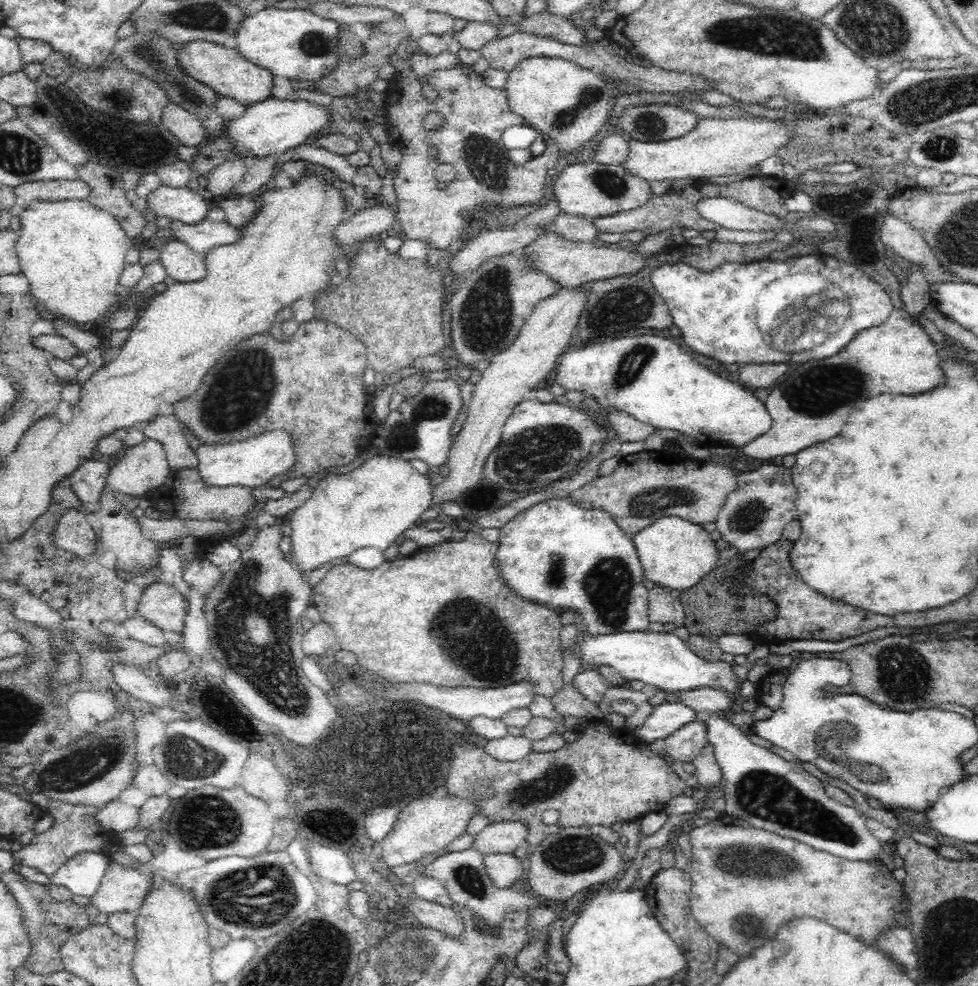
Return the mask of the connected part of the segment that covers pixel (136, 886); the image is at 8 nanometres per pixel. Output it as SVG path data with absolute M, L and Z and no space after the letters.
M110 859L90 902L108 915L137 911L146 896L148 883L148 876L138 868L128 868Z

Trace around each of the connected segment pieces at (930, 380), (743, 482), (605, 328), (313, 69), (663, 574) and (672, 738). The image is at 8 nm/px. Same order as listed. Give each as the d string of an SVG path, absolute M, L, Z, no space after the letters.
M903 308L894 309L884 324L858 332L836 356L830 356L826 360L810 360L790 372L784 382L770 388L770 396L764 404L772 419L772 426L766 434L742 446L742 454L756 460L770 460L786 454L797 454L802 448L828 440L830 436L838 436L838 432L846 424L846 416L858 400L878 394L920 394L937 388L945 380L941 361L942 357L938 355L934 342L914 321L914 315Z
M772 463L762 465L756 470L738 472L738 488L731 492L725 500L724 506L720 508L715 523L720 533L720 538L726 542L727 547L736 549L737 552L746 553L750 550L762 550L783 538L785 526L794 518L797 518L797 490L794 486L790 467L778 466Z
M645 263L640 270L632 274L622 274L614 278L599 280L589 289L588 300L582 309L577 327L573 332L573 343L604 342L614 338L626 338L636 333L632 328L658 328L664 330L672 322L664 299L656 293Z
M264 9L256 14L245 16L242 22L236 26L236 42L239 53L258 67L266 68L273 76L282 76L290 81L310 81L314 83L327 76L337 66L335 58L337 50L336 32L337 22L332 19L322 18L311 10L294 9Z
M663 516L631 536L648 586L684 591L693 588L718 561L712 538L700 526L678 516Z
M696 719L665 738L670 756L680 762L693 762L706 743L706 725Z

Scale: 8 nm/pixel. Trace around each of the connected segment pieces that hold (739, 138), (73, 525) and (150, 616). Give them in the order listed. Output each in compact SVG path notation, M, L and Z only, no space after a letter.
M708 117L699 120L696 128L685 136L659 142L630 140L626 162L620 164L624 172L646 179L676 180L692 178L701 181L708 176L732 176L745 173L752 166L777 153L781 146L791 140L790 129L778 120L752 117L730 117L722 119Z
M68 508L56 522L52 530L53 546L68 553L92 556L95 552L93 528L86 521L86 510Z
M154 583L144 590L138 612L153 626L169 634L182 634L184 618L192 612L193 603L187 601L172 585Z

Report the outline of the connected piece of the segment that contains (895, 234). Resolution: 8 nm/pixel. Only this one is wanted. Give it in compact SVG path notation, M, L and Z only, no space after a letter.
M890 212L882 217L880 240L886 247L890 246L890 250L894 250L898 256L928 270L934 276L934 283L958 281L958 278L953 278L952 274L938 263L934 252L920 233L910 223L900 220Z

